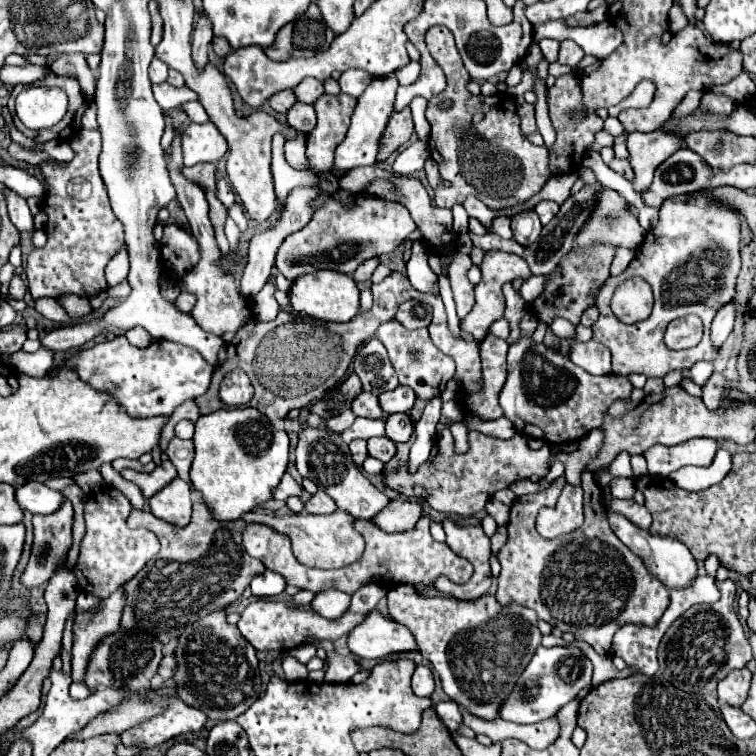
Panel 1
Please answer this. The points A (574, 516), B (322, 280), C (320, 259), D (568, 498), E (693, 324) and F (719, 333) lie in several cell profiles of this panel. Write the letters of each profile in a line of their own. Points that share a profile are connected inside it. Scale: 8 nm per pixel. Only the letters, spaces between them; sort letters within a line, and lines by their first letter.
A D
B
C
E
F

